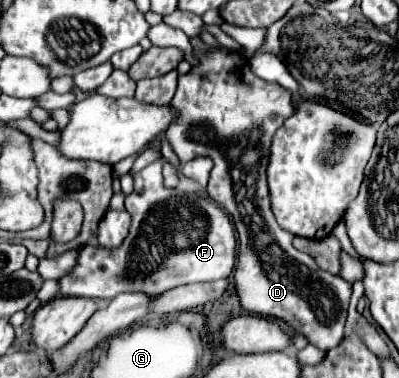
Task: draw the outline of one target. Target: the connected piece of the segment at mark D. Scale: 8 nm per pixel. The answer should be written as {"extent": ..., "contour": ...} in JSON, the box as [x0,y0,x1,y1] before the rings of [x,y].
{"extent":[166,36,346,352],"contour":[[[200,36],[192,38],[192,48],[200,64],[194,66],[188,74],[182,74],[178,78],[178,90],[170,102],[174,104],[174,108],[178,108],[178,120],[170,124],[170,128],[166,130],[166,138],[170,140],[180,162],[188,162],[198,156],[210,156],[214,160],[214,168],[208,180],[208,194],[226,212],[230,212],[230,218],[236,228],[238,266],[234,270],[234,282],[236,282],[236,292],[240,296],[240,304],[246,312],[258,312],[260,316],[272,316],[288,322],[298,332],[308,336],[310,344],[314,344],[322,352],[328,352],[336,348],[344,338],[346,280],[320,270],[312,256],[292,246],[294,236],[284,228],[280,228],[272,214],[268,180],[266,180],[266,168],[270,162],[270,144],[274,132],[294,112],[292,92],[278,84],[270,84],[258,78],[252,72],[250,62],[246,62],[238,52],[232,52],[222,46],[220,48],[208,46],[200,40]]]}

